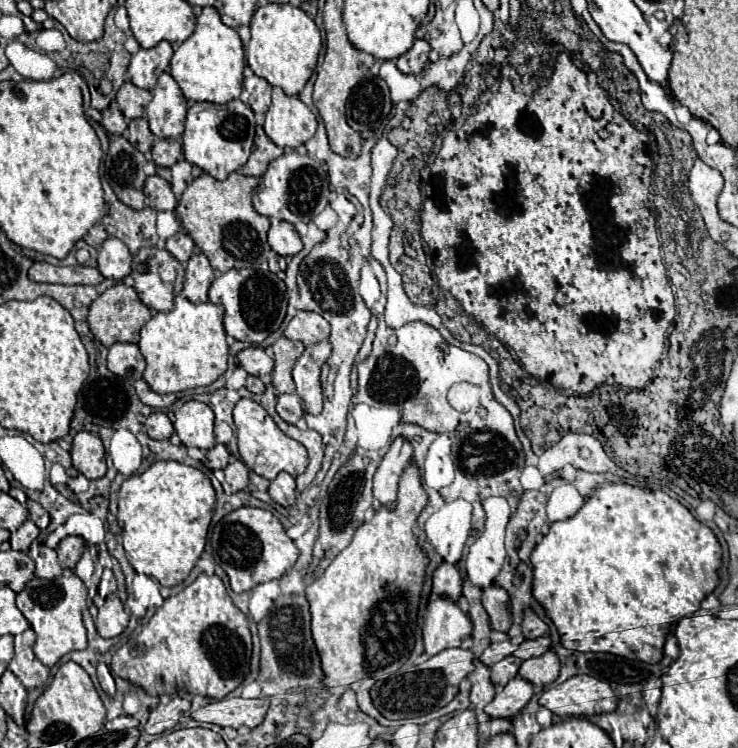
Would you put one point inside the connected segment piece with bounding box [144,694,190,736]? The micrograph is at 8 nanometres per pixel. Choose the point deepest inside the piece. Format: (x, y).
(164, 717)

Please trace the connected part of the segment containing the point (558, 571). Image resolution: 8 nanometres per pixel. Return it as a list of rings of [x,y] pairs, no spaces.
[[[616,482],[596,488],[578,514],[550,526],[550,532],[532,552],[532,594],[556,624],[564,648],[576,646],[580,638],[588,646],[588,634],[600,634],[600,652],[604,652],[604,634],[608,634],[610,654],[656,664],[664,656],[670,626],[700,610],[700,602],[718,586],[720,564],[720,542],[686,506],[662,490]]]

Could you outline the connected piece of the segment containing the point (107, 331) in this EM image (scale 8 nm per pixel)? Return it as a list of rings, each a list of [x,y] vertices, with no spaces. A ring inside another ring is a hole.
[[[120,282],[116,286],[108,288],[104,294],[100,294],[90,304],[88,326],[90,326],[92,334],[94,334],[94,338],[98,338],[108,348],[114,342],[138,342],[138,332],[150,318],[152,318],[152,312],[150,312],[150,308],[146,304],[142,304],[136,290]]]

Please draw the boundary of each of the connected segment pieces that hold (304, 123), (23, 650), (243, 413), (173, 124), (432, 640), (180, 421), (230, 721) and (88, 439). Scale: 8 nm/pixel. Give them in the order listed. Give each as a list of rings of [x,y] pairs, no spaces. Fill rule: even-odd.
[[[282,88],[272,90],[272,104],[266,112],[264,132],[280,148],[298,148],[316,132],[314,112],[298,98],[286,96]]]
[[[32,628],[18,634],[16,636],[16,656],[12,658],[8,666],[26,688],[42,686],[48,678],[48,668],[32,652],[34,640],[36,640],[36,634]]]
[[[240,398],[238,404],[234,406],[234,426],[236,426],[236,436],[238,436],[238,448],[240,448],[240,458],[242,462],[254,470],[256,474],[274,480],[278,472],[288,472],[290,476],[298,476],[306,470],[308,466],[308,452],[306,448],[298,442],[288,438],[272,420],[272,416],[254,400],[250,398]]]
[[[168,72],[160,74],[152,90],[152,100],[146,106],[146,120],[150,124],[152,134],[156,138],[182,136],[186,110],[188,110],[188,102],[176,80]]]
[[[436,598],[424,618],[424,652],[434,656],[446,648],[456,648],[472,634],[472,620],[450,598]]]
[[[198,400],[186,402],[176,414],[174,428],[184,446],[196,446],[200,450],[210,450],[214,440],[214,412],[208,404]]]
[[[224,698],[210,702],[198,710],[194,710],[190,716],[198,722],[212,722],[218,726],[248,726],[256,728],[266,712],[268,712],[268,698],[256,698],[256,700],[244,700],[244,698]]]
[[[78,432],[72,442],[72,466],[82,472],[88,480],[102,478],[106,474],[106,460],[104,460],[104,446],[98,434],[92,432]]]

